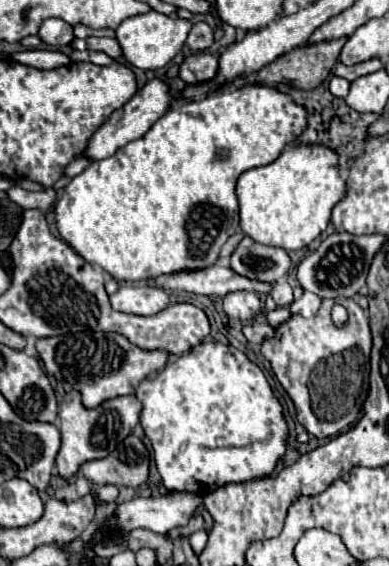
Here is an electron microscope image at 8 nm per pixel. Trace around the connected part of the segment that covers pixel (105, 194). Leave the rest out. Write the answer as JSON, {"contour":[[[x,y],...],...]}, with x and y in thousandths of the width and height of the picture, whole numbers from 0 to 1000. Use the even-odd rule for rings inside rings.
{"contour":[[[625,150],[625,154],[604,154],[604,157],[584,157],[584,161],[553,161],[522,175],[470,182],[465,193],[434,193],[404,217],[393,217],[393,224],[362,246],[326,253],[296,274],[285,274],[265,284],[239,284],[239,292],[229,292],[213,306],[188,313],[183,323],[167,330],[157,352],[141,362],[147,405],[152,405],[157,419],[219,461],[229,461],[234,468],[254,468],[290,493],[321,493],[321,496],[362,496],[368,493],[368,496],[378,496],[383,489],[404,489],[419,482],[450,482],[465,475],[527,475],[558,461],[568,433],[594,415],[599,383],[609,383],[609,373],[614,373],[609,352],[604,352],[604,323],[609,323],[614,309],[635,299],[702,288],[722,274],[722,267],[784,231],[784,224],[789,224],[789,193],[763,186],[748,168],[722,164],[707,154],[686,154],[686,150]]]}

